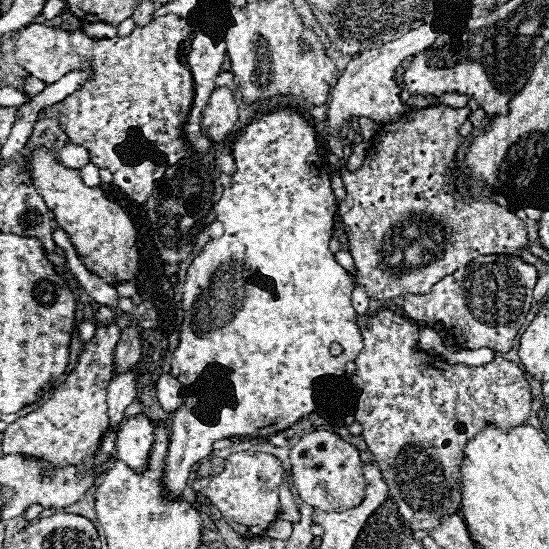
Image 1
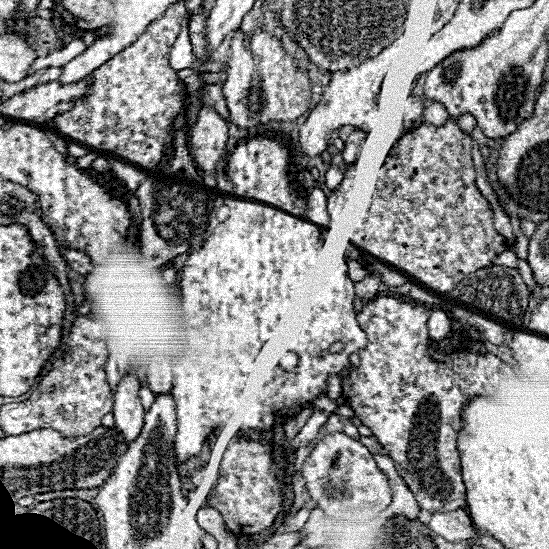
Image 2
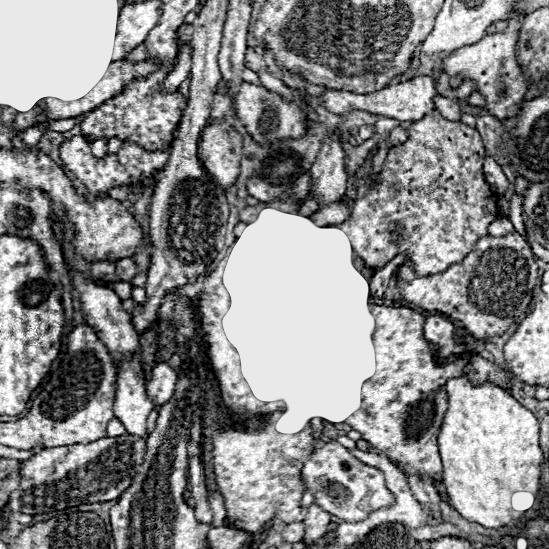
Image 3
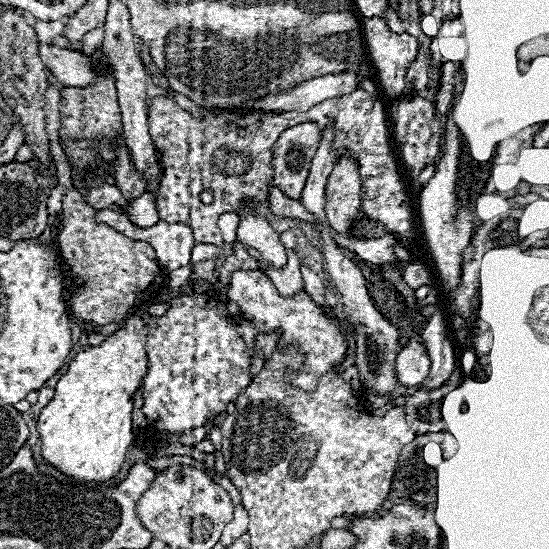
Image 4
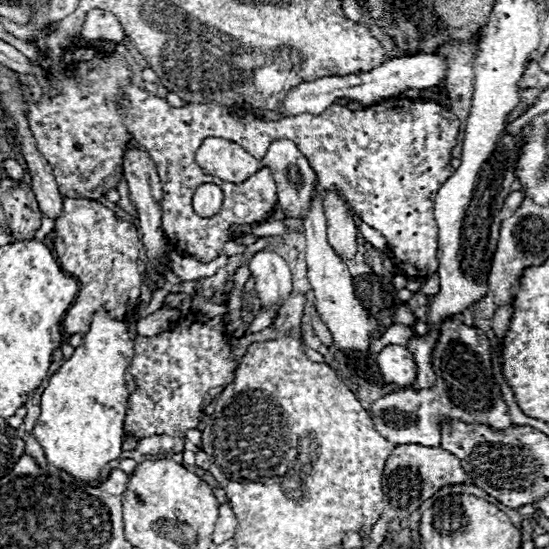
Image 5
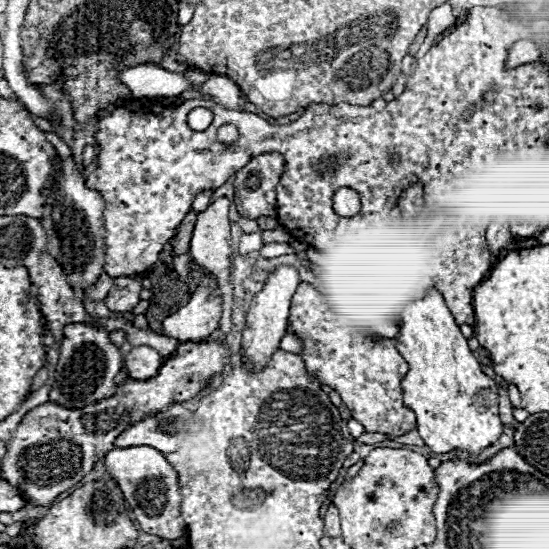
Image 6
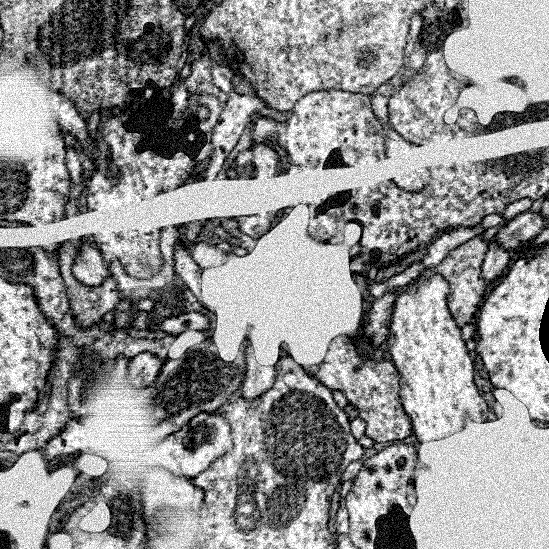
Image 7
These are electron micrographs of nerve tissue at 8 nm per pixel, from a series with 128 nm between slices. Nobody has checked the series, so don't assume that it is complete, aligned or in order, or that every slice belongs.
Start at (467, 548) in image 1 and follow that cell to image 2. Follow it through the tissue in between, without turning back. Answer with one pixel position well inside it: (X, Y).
(457, 526)

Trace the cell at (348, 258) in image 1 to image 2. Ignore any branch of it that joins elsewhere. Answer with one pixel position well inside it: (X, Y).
(357, 272)

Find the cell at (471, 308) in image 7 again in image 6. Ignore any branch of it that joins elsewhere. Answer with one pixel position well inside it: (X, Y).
(456, 260)

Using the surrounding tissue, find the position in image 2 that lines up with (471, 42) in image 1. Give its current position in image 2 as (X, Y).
(471, 55)

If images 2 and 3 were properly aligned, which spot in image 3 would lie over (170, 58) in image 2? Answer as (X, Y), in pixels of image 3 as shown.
(172, 61)

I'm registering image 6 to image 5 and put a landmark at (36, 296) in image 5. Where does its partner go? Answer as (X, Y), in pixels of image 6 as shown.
(507, 296)

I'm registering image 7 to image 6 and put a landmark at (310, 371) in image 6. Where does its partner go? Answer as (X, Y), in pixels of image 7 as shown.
(314, 375)

